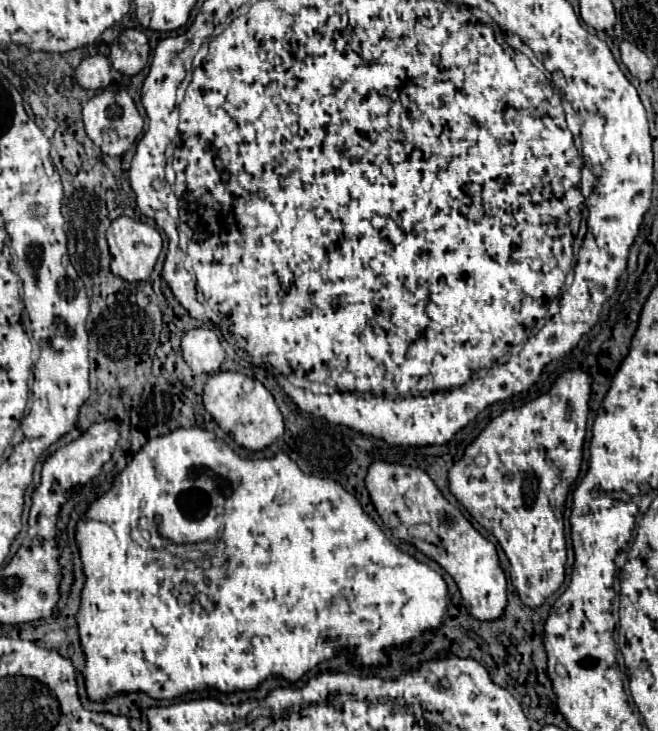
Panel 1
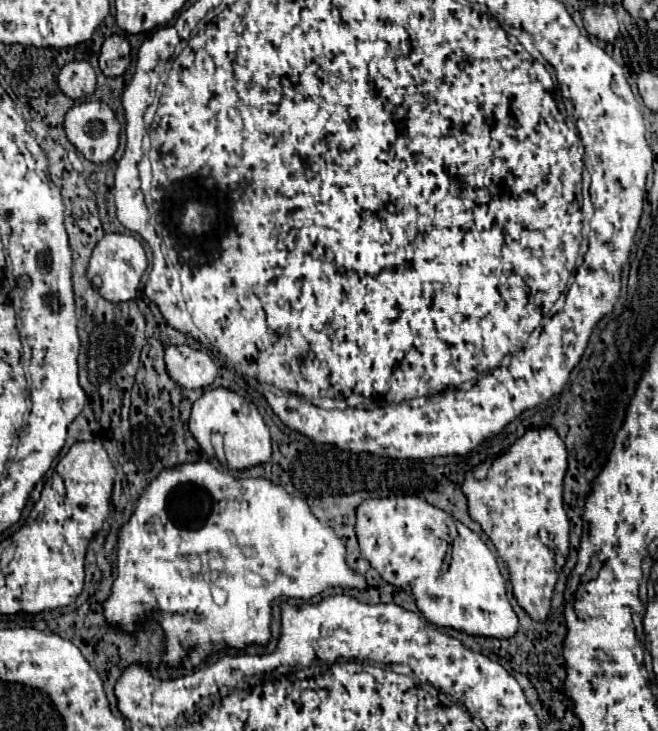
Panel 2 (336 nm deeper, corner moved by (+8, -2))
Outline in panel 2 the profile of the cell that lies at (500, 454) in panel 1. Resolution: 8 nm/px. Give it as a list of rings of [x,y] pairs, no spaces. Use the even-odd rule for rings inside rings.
[[[534,428],[528,430],[520,440],[508,446],[500,456],[494,458],[492,466],[486,470],[486,478],[478,480],[472,474],[466,476],[462,484],[462,492],[468,500],[468,514],[474,522],[482,526],[498,554],[506,562],[510,570],[510,582],[514,588],[514,598],[534,620],[546,620],[550,610],[550,598],[554,592],[554,584],[558,580],[558,570],[562,568],[568,556],[568,518],[564,512],[562,486],[564,472],[568,470],[568,450],[560,440],[554,428]]]

